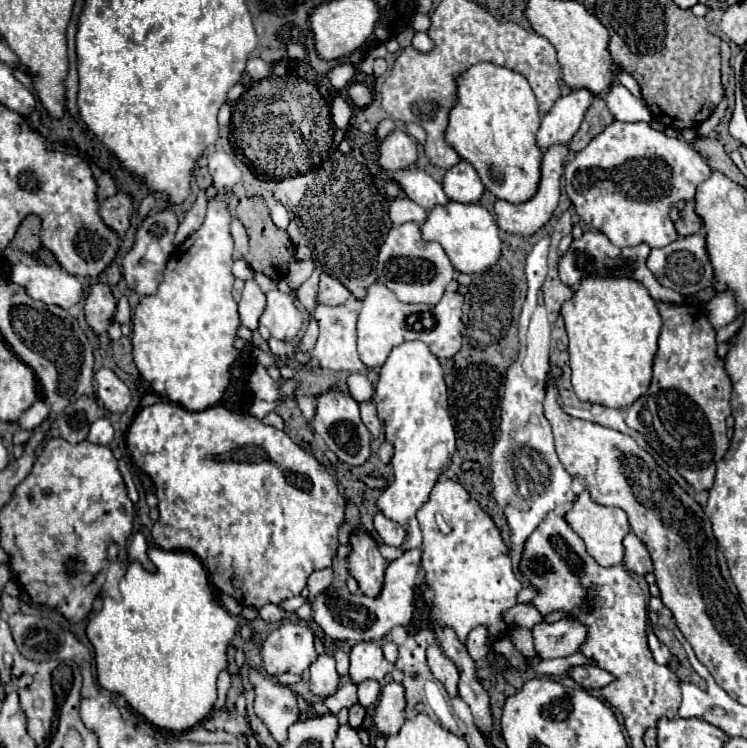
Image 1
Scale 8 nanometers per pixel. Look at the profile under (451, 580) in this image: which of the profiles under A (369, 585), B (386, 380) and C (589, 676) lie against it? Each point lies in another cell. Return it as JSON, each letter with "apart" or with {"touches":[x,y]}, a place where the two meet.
{"A":"apart","B":{"touches":[419,509]},"C":"apart"}

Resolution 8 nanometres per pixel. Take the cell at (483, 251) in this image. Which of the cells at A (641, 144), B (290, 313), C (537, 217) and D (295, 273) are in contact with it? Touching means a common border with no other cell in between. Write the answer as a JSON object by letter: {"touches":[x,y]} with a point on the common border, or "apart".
{"A":"apart","B":"apart","C":{"touches":[496,222]},"D":"apart"}

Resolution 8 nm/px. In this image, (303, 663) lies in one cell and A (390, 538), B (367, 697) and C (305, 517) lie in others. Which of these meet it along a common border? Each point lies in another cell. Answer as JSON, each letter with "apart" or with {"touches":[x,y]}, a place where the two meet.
{"A":"apart","B":"apart","C":"apart"}

